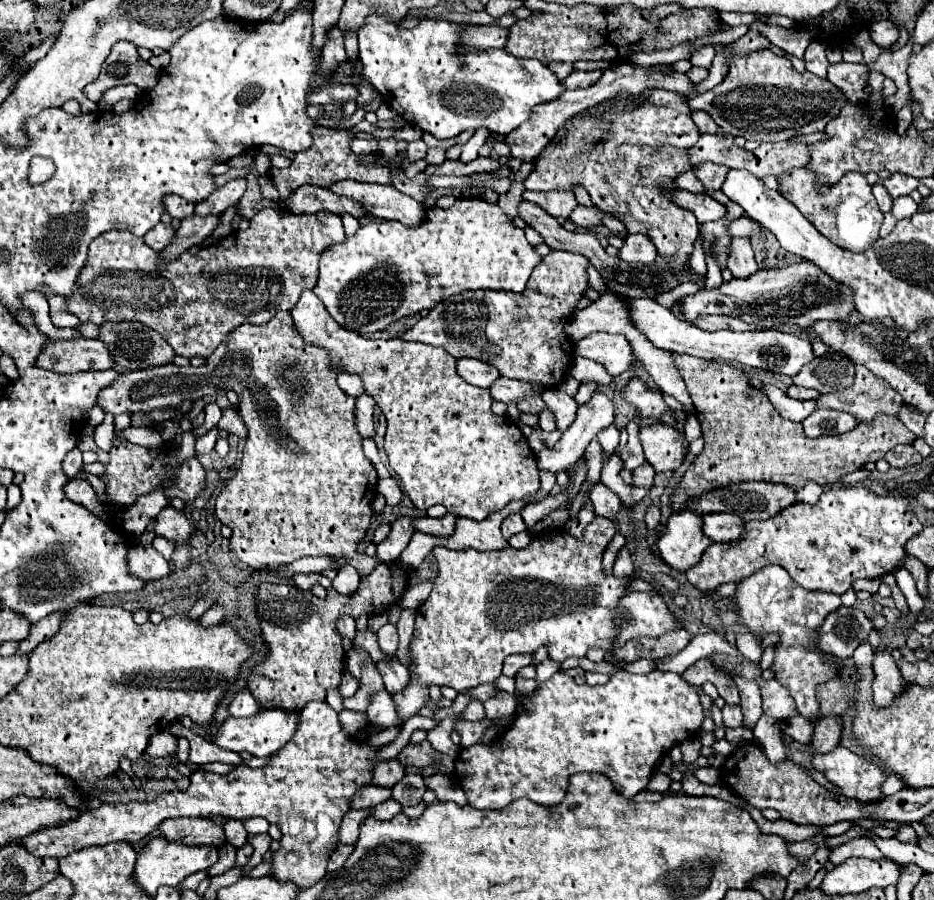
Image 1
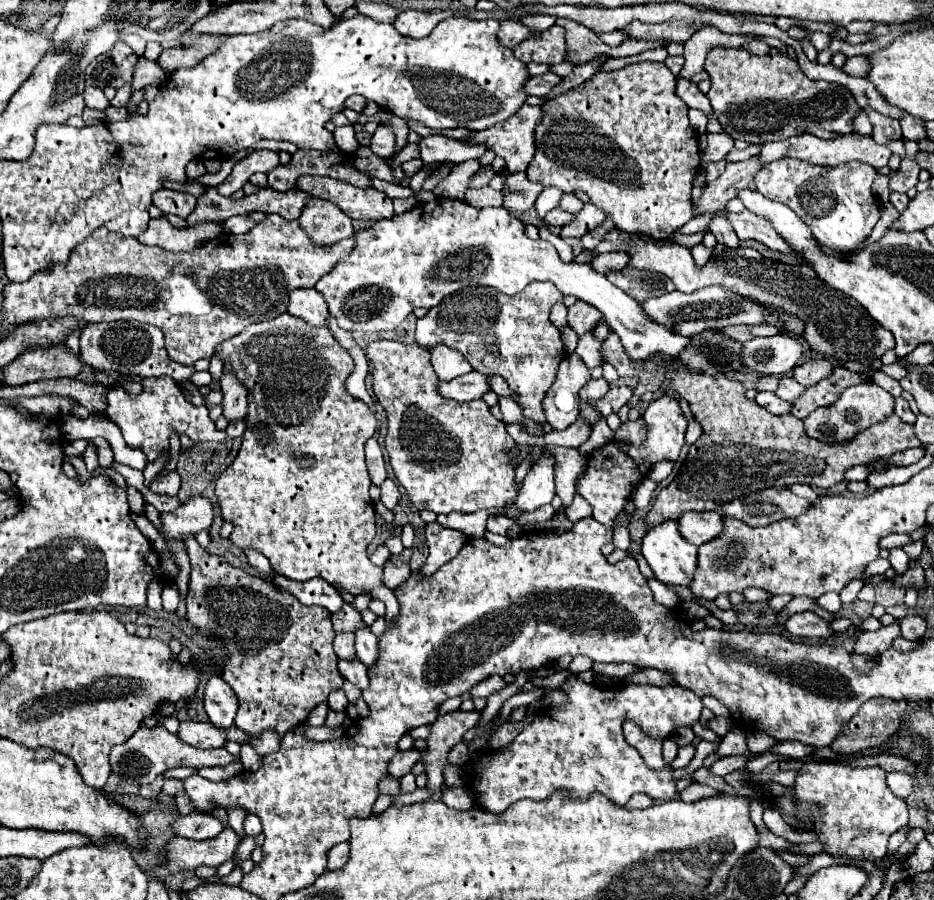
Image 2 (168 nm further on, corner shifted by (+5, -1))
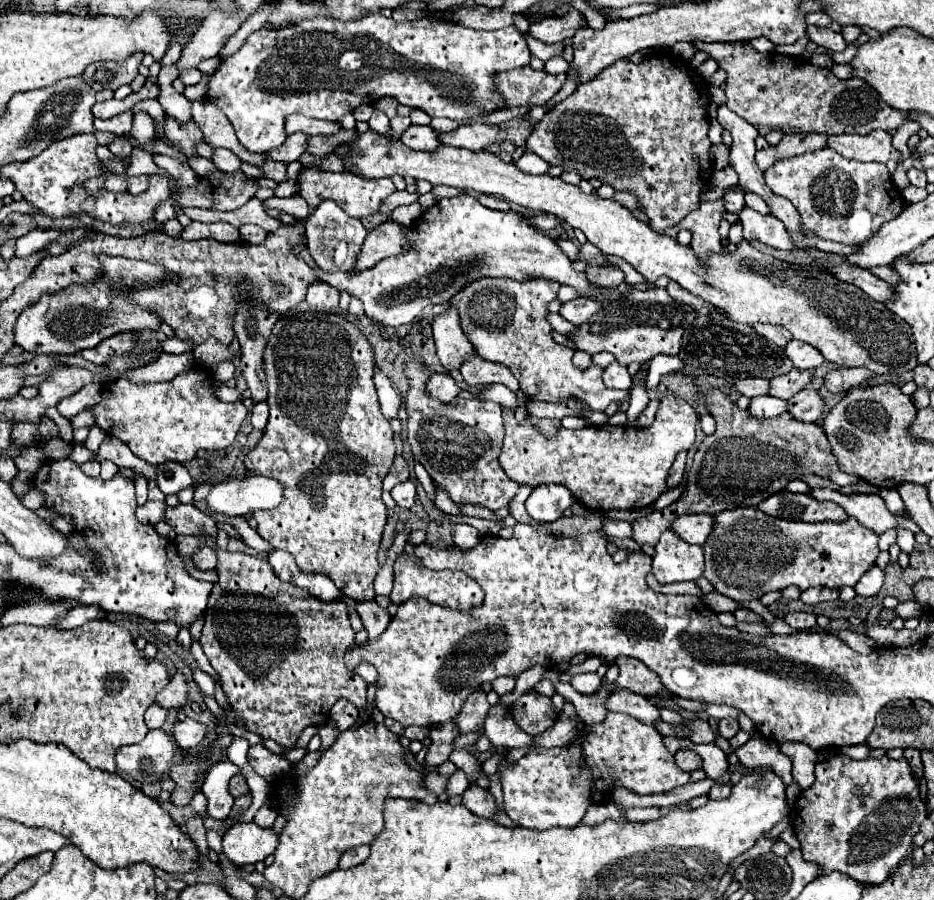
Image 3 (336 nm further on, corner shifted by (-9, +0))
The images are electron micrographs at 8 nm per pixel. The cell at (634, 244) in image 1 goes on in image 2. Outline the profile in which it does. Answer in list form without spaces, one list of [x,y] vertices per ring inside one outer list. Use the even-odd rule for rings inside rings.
[[[608,252],[608,254],[600,254],[600,256],[596,256],[592,262],[590,262],[590,266],[596,270],[596,272],[600,272],[602,276],[606,274],[606,272],[618,272],[618,270],[622,270],[624,268],[624,256],[620,256],[620,252]]]

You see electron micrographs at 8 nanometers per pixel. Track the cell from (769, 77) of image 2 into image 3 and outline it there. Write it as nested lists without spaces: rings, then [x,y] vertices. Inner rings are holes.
[[[694,43],[695,47],[698,47],[700,51],[706,51],[710,57],[716,59],[718,67],[726,71],[726,105],[730,111],[734,111],[736,115],[740,115],[744,121],[748,121],[750,125],[754,125],[758,129],[760,135],[766,135],[770,131],[780,131],[780,133],[824,133],[824,135],[840,135],[840,133],[856,133],[856,135],[866,135],[874,129],[884,129],[884,131],[894,131],[898,125],[902,125],[908,117],[902,113],[902,111],[896,111],[892,107],[888,107],[884,103],[884,99],[864,81],[864,79],[858,79],[858,77],[852,77],[852,79],[838,79],[830,69],[822,69],[822,67],[816,67],[812,65],[810,61],[802,59],[802,57],[790,57],[790,55],[780,55],[780,53],[758,53],[750,43]]]

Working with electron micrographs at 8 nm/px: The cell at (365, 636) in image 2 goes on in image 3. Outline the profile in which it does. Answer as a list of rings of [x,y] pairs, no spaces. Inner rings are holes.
[[[364,601],[364,603],[358,603],[356,607],[362,623],[364,623],[364,629],[368,631],[368,637],[374,639],[378,637],[390,623],[390,615],[386,609],[380,609],[376,605],[376,601]]]

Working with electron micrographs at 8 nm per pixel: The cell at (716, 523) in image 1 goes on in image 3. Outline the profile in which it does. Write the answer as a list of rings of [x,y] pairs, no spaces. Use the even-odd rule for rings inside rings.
[[[682,515],[672,523],[672,529],[680,539],[694,545],[704,545],[714,527],[712,515]]]

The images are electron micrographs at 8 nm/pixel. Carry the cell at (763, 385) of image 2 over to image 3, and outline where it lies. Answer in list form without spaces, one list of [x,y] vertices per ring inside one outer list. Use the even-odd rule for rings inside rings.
[[[744,379],[744,381],[736,381],[736,391],[740,395],[746,397],[758,397],[758,395],[766,395],[770,391],[770,379]]]

